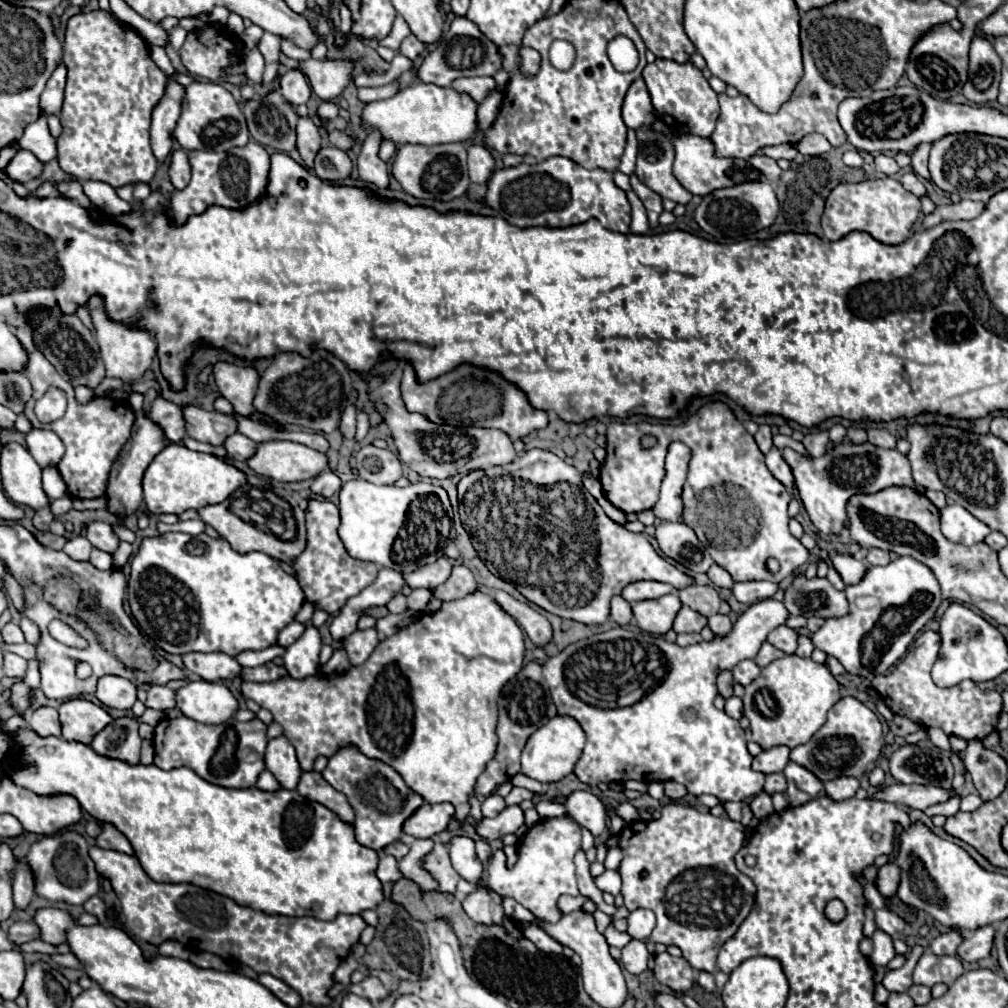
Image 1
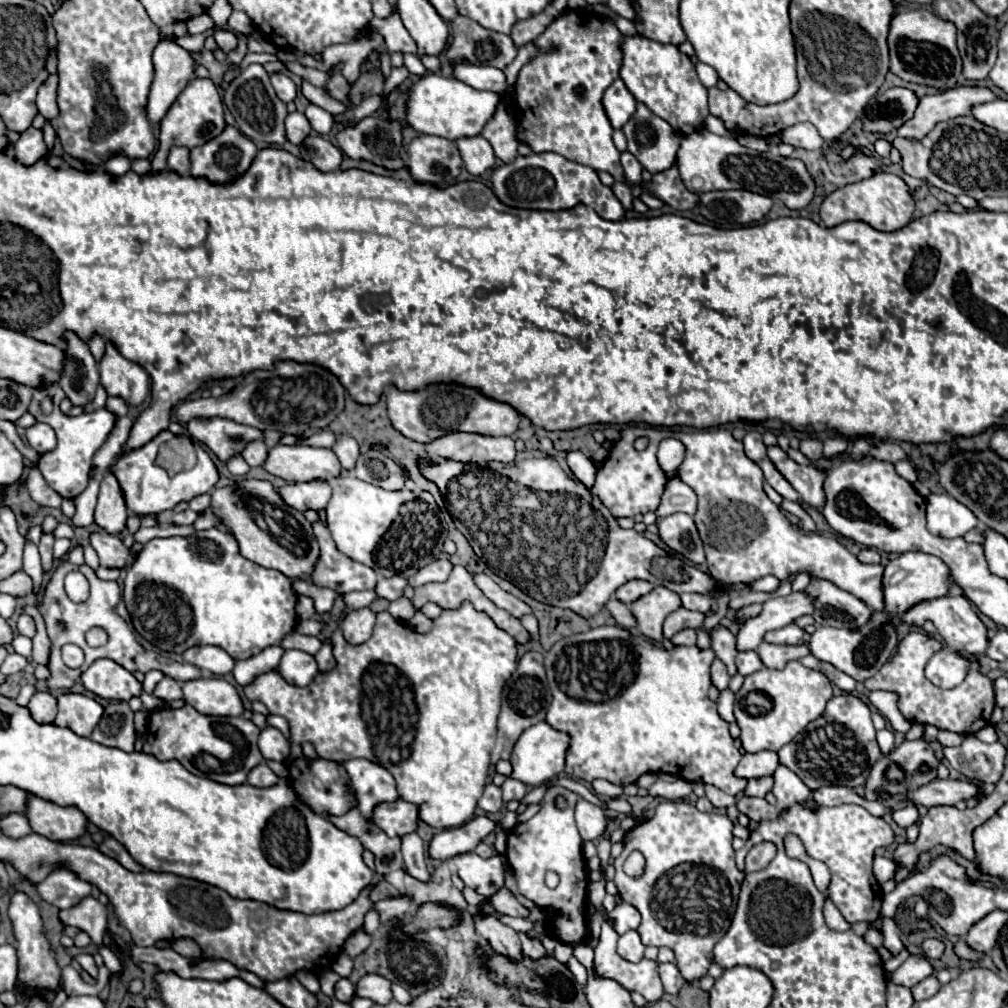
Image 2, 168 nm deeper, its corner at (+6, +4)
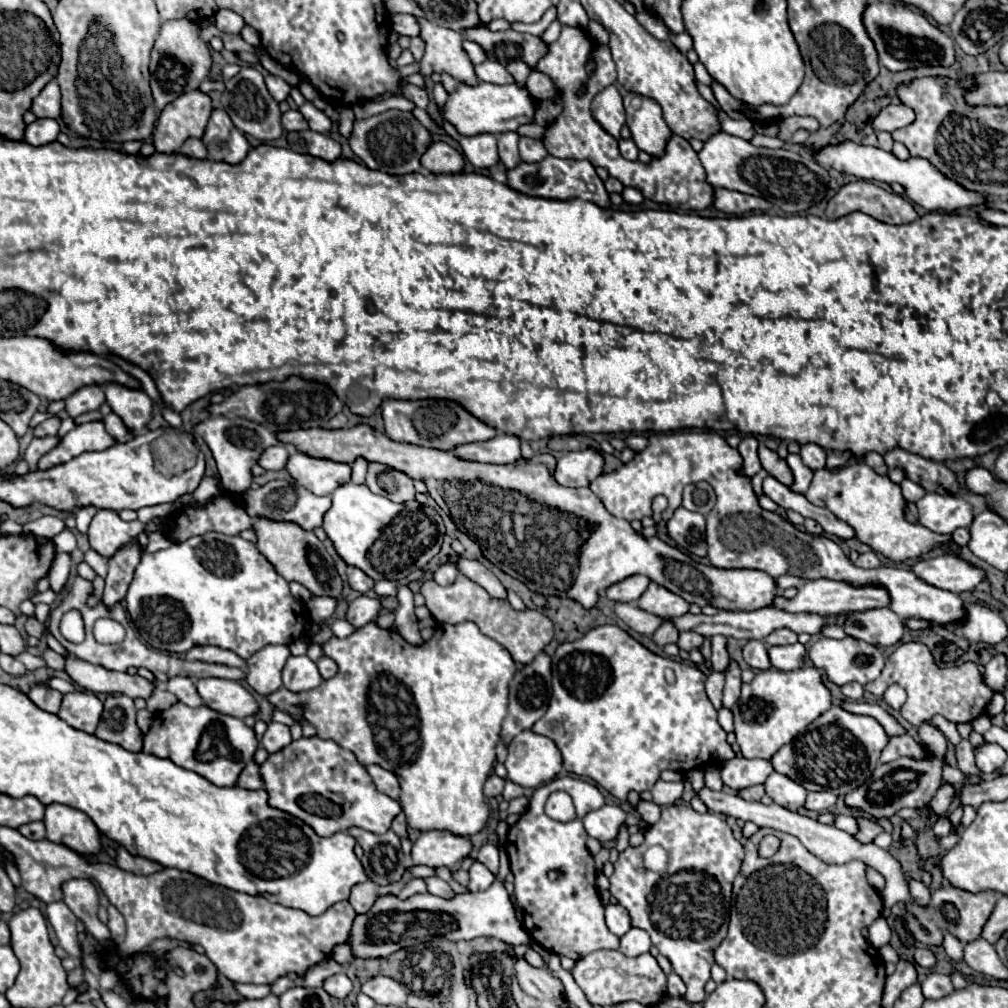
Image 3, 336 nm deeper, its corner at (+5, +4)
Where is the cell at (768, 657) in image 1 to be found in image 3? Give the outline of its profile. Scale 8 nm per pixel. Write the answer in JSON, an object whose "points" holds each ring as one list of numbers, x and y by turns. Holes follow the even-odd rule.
{"points":[[791,644,791,646,771,646,769,648,769,658,771,664,777,670,799,670,805,662,805,646,803,644]]}

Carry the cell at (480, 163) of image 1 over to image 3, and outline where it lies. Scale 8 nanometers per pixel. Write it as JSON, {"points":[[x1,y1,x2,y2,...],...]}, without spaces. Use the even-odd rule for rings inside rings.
{"points":[[445,124,445,130,461,144,465,158,477,168,491,168,499,162,497,156,497,138,493,134,475,134,475,136,459,136,455,128]]}

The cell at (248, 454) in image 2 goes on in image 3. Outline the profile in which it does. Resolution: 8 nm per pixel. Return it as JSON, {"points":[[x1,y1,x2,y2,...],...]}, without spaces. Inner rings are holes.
{"points":[[283,444,271,446,259,458,259,466,263,466,265,470,283,470,287,464,287,458,289,458,289,450]]}

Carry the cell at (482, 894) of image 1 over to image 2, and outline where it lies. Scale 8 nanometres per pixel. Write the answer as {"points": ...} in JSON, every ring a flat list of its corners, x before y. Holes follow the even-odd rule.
{"points":[[476,912,474,914,474,928,476,928,476,934,482,936,484,940,488,940,490,946,496,952,500,952,504,956,510,956,512,960,520,958,522,948,520,948,518,932,514,932,508,926,504,926,496,916]]}

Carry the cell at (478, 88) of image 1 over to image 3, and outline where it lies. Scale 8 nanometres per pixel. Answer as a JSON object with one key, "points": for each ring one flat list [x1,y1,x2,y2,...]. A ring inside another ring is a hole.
{"points":[[491,60,477,64,475,74,481,82,491,82,491,84,513,84,515,82,513,76,505,70,505,66,501,66,499,62,491,62]]}

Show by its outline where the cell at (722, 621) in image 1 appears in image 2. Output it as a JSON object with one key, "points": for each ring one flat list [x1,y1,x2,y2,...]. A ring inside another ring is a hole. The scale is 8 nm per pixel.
{"points":[[714,626,712,632,712,650,716,652,716,656,728,666,730,676,736,674,736,666,734,666,734,656,736,656,736,638,734,634,726,628,726,626]]}

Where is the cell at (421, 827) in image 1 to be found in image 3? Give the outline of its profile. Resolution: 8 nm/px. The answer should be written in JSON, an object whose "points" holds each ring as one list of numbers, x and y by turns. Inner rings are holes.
{"points":[[303,736,283,750,269,754,259,766,259,774,263,778,263,788,269,794,269,806,307,822,319,836,331,836,351,826,359,826,373,834,385,834,391,828,391,820,401,812,397,800,387,798,387,794,375,788,367,768,359,764,351,750,319,736],[301,796,311,796,313,802,309,804,309,810,301,808,297,802]]}

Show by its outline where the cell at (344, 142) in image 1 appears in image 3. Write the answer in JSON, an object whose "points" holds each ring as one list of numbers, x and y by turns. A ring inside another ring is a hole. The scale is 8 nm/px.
{"points":[[387,110,367,120,357,120,349,138,351,150,363,160,365,166,387,174,411,174,421,170,421,156,431,146,431,132,411,114,401,110]]}

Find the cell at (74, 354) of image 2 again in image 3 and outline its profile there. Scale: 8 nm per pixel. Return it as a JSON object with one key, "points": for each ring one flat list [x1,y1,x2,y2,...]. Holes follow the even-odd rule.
{"points":[[83,386,65,400,65,410,71,418,75,418,79,414,97,410,103,402,105,402,105,394,101,386]]}

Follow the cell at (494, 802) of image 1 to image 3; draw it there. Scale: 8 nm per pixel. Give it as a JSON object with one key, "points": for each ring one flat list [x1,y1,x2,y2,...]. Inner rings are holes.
{"points":[[491,774,491,776,487,778,487,782,485,782,485,796,487,796,487,798,495,798,497,794,503,792,503,786,505,786,505,780,499,778,497,774]]}

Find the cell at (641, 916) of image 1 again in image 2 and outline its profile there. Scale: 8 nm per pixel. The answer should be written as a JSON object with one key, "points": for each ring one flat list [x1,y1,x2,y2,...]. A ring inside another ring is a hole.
{"points":[[618,904,610,914,608,914,610,926,618,932,624,934,628,930,636,930,640,926,640,914,634,906,630,904]]}

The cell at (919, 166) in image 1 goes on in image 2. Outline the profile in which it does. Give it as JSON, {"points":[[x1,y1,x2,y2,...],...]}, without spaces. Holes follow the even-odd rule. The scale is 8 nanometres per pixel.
{"points":[[968,86,952,88,934,96,924,96,920,98,914,118,898,130,898,136,922,140,938,122,970,114,970,108,974,104,984,104,990,100,996,100,996,94,992,90]]}

